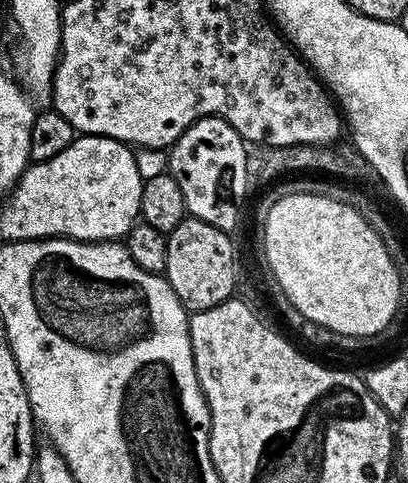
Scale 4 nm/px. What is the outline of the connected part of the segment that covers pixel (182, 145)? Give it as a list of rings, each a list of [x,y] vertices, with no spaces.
[[[206,116],[190,124],[169,149],[169,171],[171,177],[181,186],[181,194],[185,198],[188,213],[201,222],[209,222],[209,226],[217,226],[225,233],[234,233],[239,224],[239,207],[247,196],[247,148],[242,136],[229,122],[220,116]]]

